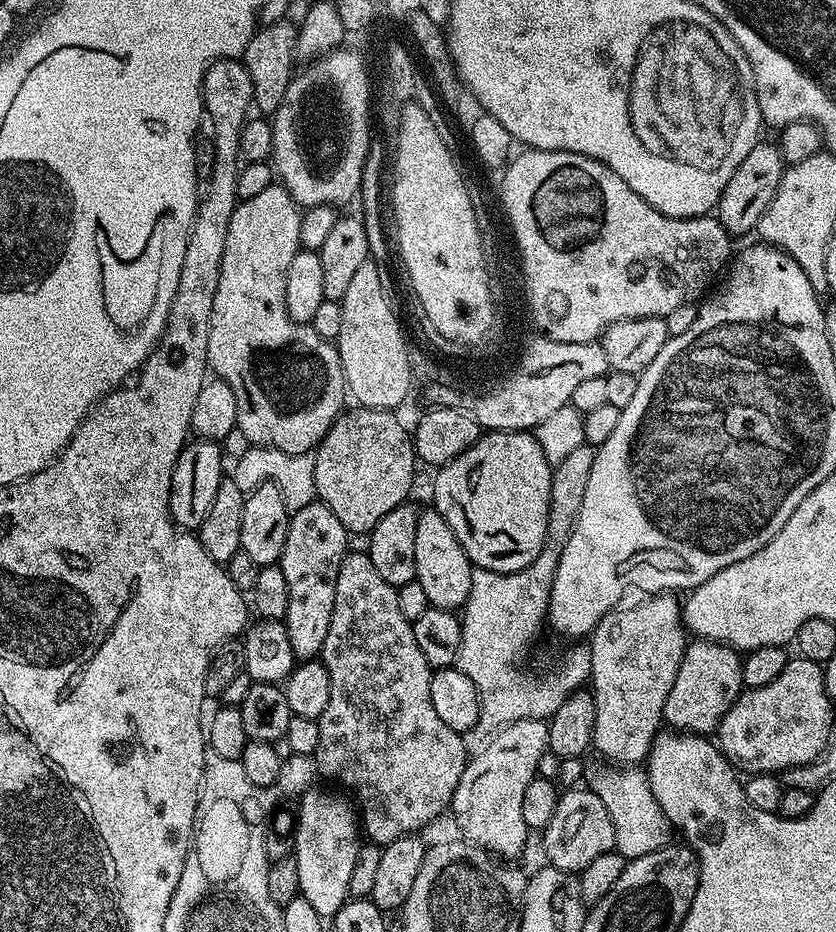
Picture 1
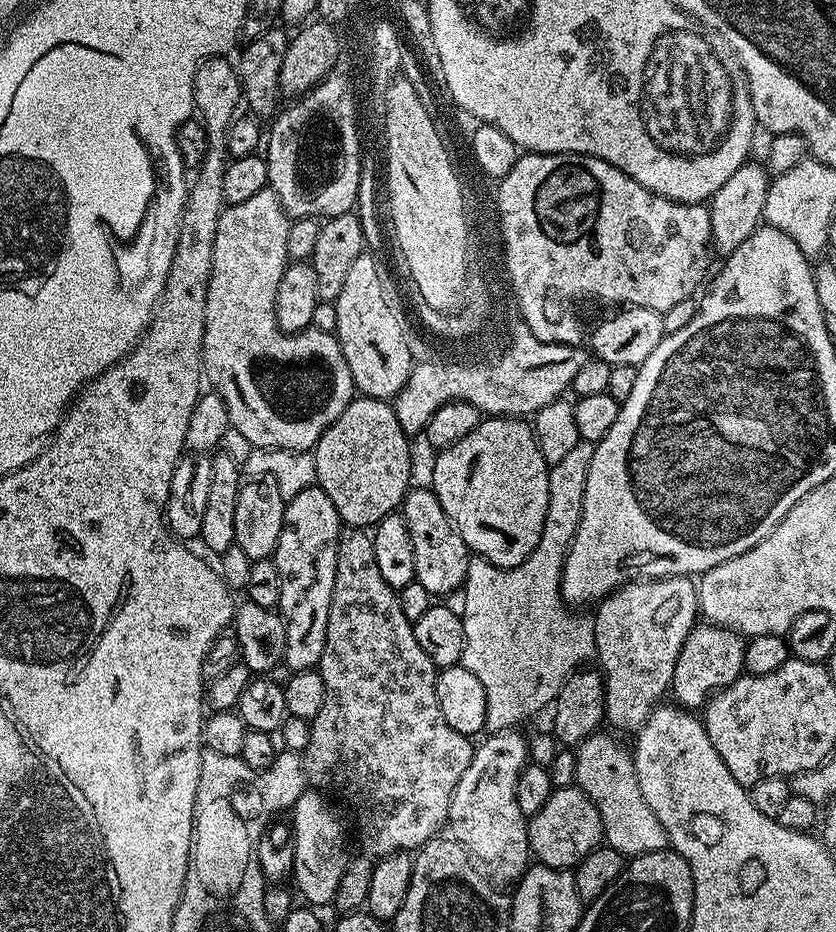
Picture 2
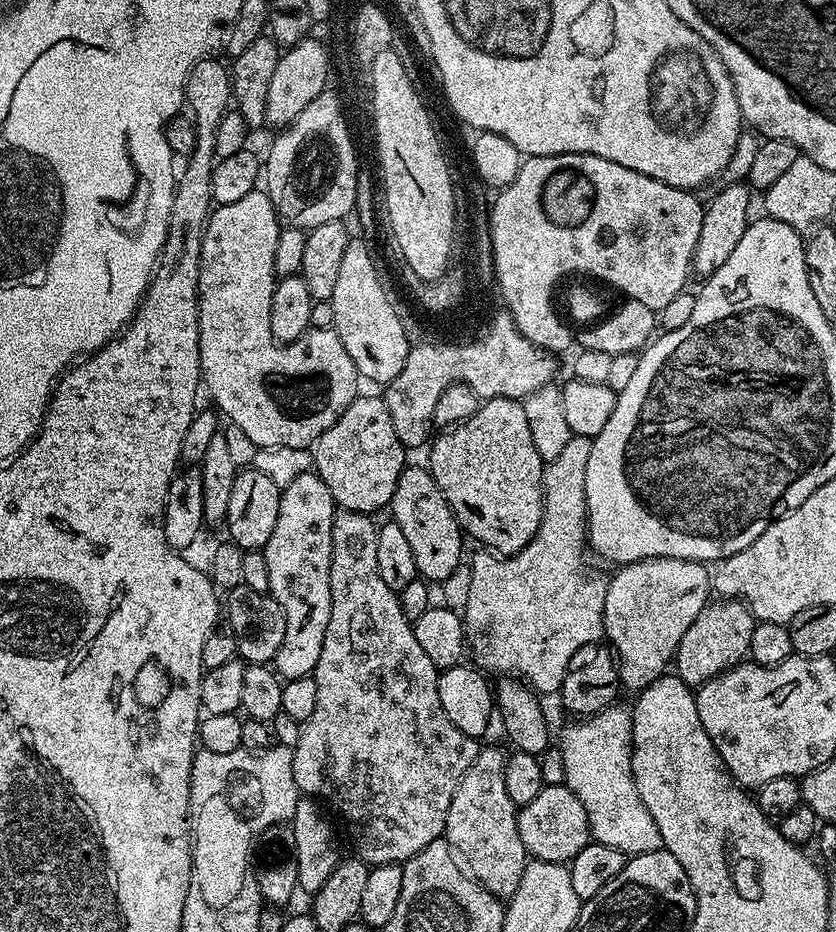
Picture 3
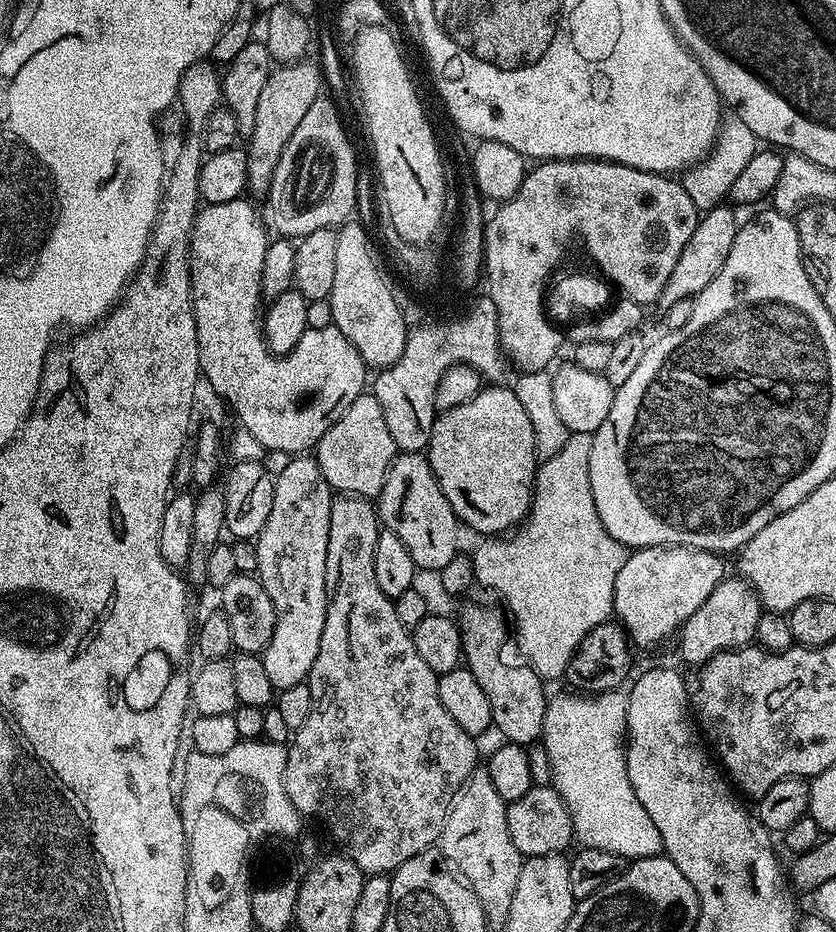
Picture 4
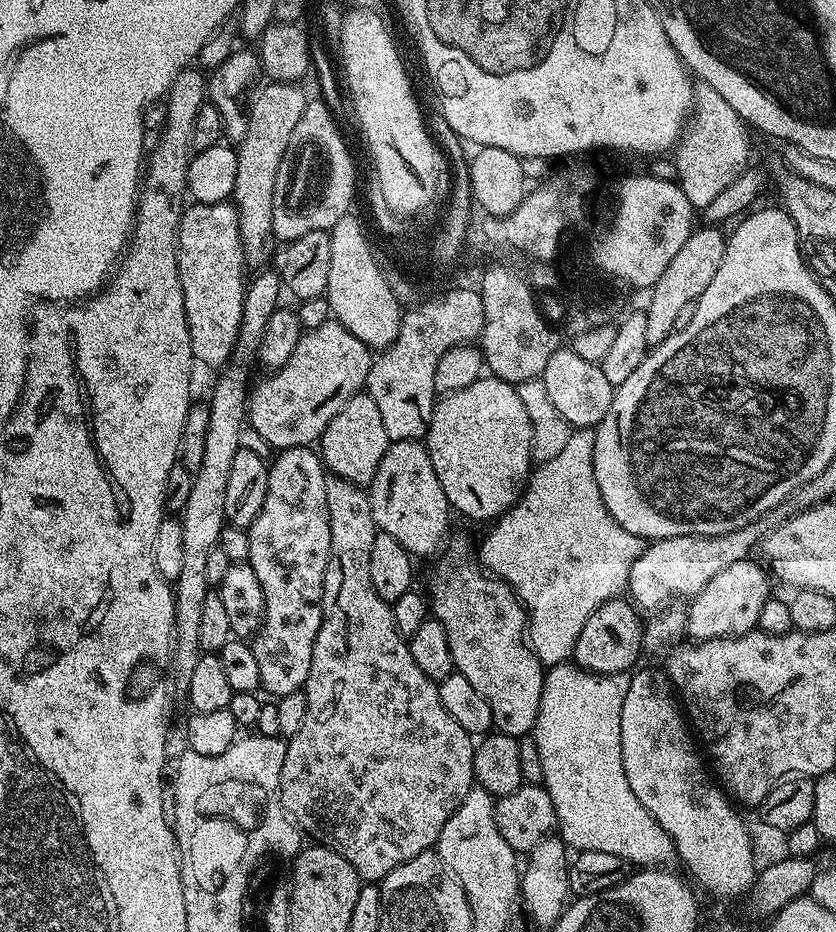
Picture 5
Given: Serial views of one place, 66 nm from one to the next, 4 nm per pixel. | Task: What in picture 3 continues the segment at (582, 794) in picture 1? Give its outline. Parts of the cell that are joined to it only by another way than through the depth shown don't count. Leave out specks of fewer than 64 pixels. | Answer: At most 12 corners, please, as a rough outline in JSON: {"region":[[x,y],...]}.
{"region":[[564,783],[519,807],[525,853],[569,863],[591,841]]}

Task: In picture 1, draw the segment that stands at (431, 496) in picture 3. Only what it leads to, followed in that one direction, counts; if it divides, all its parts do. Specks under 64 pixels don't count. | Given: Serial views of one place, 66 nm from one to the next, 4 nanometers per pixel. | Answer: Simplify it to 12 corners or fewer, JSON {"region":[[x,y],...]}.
{"region":[[432,506],[414,530],[431,607],[463,609],[474,565]]}

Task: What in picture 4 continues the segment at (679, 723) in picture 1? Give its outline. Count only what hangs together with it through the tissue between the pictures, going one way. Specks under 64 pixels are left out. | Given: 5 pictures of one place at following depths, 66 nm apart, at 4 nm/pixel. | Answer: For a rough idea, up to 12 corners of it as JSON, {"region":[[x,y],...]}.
{"region":[[725,578],[678,633],[699,666],[751,645],[762,611],[743,578]]}

